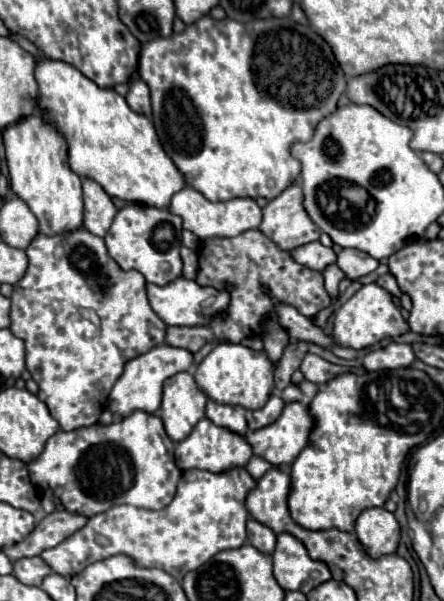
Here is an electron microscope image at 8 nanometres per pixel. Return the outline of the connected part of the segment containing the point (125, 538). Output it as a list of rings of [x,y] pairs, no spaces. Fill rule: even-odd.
[[[231,468],[221,474],[187,470],[181,474],[173,502],[163,510],[113,506],[107,512],[91,516],[81,530],[65,538],[59,546],[45,550],[41,558],[53,572],[71,578],[91,562],[125,554],[139,568],[159,568],[181,582],[187,572],[197,570],[217,552],[245,544],[245,522],[249,516],[245,498],[251,486],[255,486],[255,480],[245,468]]]

